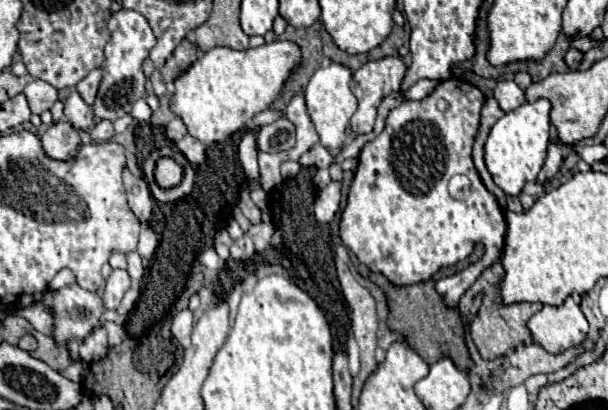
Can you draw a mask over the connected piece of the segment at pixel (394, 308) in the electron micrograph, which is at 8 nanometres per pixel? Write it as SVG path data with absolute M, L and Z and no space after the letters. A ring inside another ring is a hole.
M371 274L371 280L383 288L387 300L389 300L389 328L395 332L401 332L409 346L427 362L435 364L441 358L451 358L455 366L463 372L471 368L471 356L465 344L465 324L459 314L459 308L449 308L443 298L435 292L431 282L421 282L413 286L393 286L385 276ZM405 296L405 302L403 302ZM415 332L415 336L413 336Z

